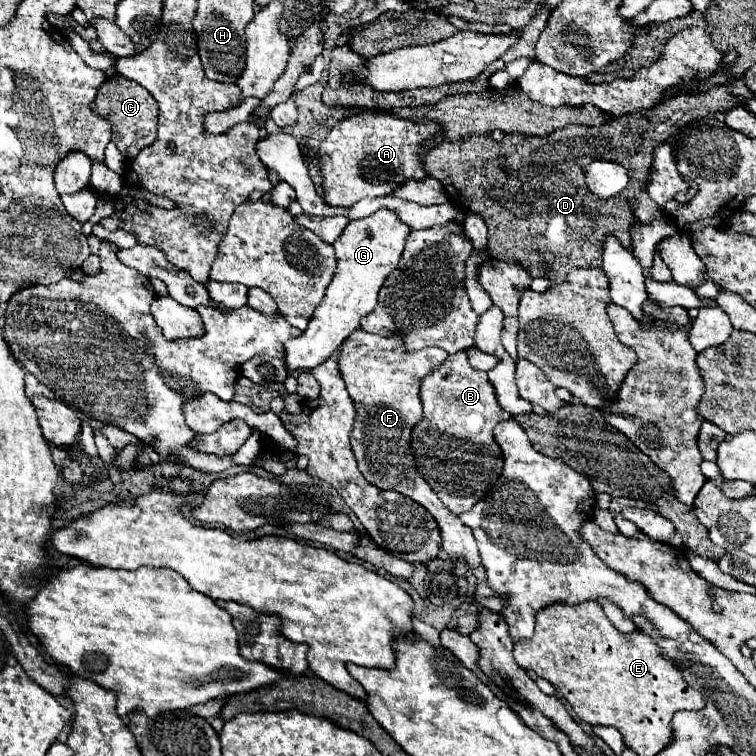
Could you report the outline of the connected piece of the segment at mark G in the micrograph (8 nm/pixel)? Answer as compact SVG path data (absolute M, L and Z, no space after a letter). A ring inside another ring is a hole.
M385 208L347 224L333 244L337 252L337 272L327 286L323 302L315 310L307 330L299 338L291 338L283 344L287 370L313 370L323 364L343 344L343 340L359 328L359 320L375 310L377 294L385 278L397 268L409 232L411 230L405 228L405 224L399 224L397 216Z

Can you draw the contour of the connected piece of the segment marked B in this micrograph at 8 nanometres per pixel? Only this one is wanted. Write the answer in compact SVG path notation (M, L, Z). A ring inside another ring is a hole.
M467 352L449 356L443 368L423 378L421 402L423 420L411 434L417 468L443 504L453 514L463 514L485 498L499 478L503 456L493 438L493 428L511 414L499 406L487 372L479 372L469 364Z

